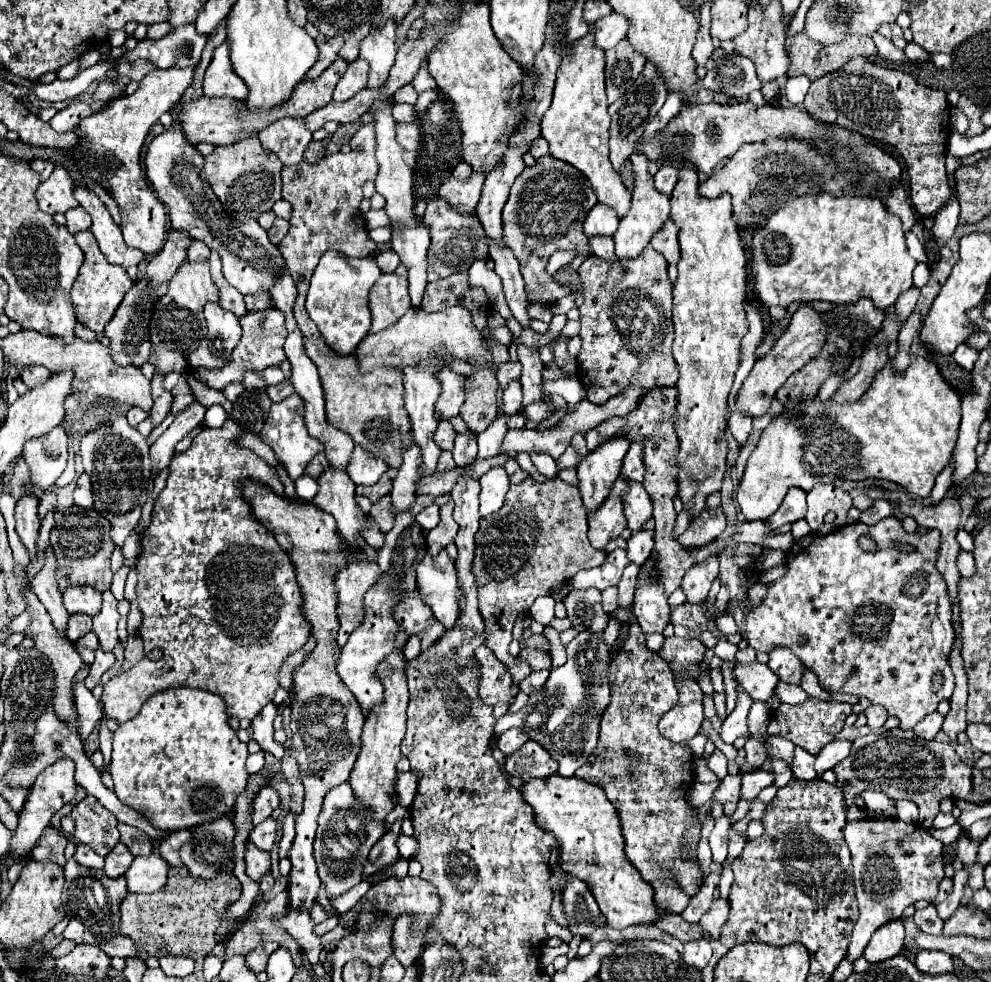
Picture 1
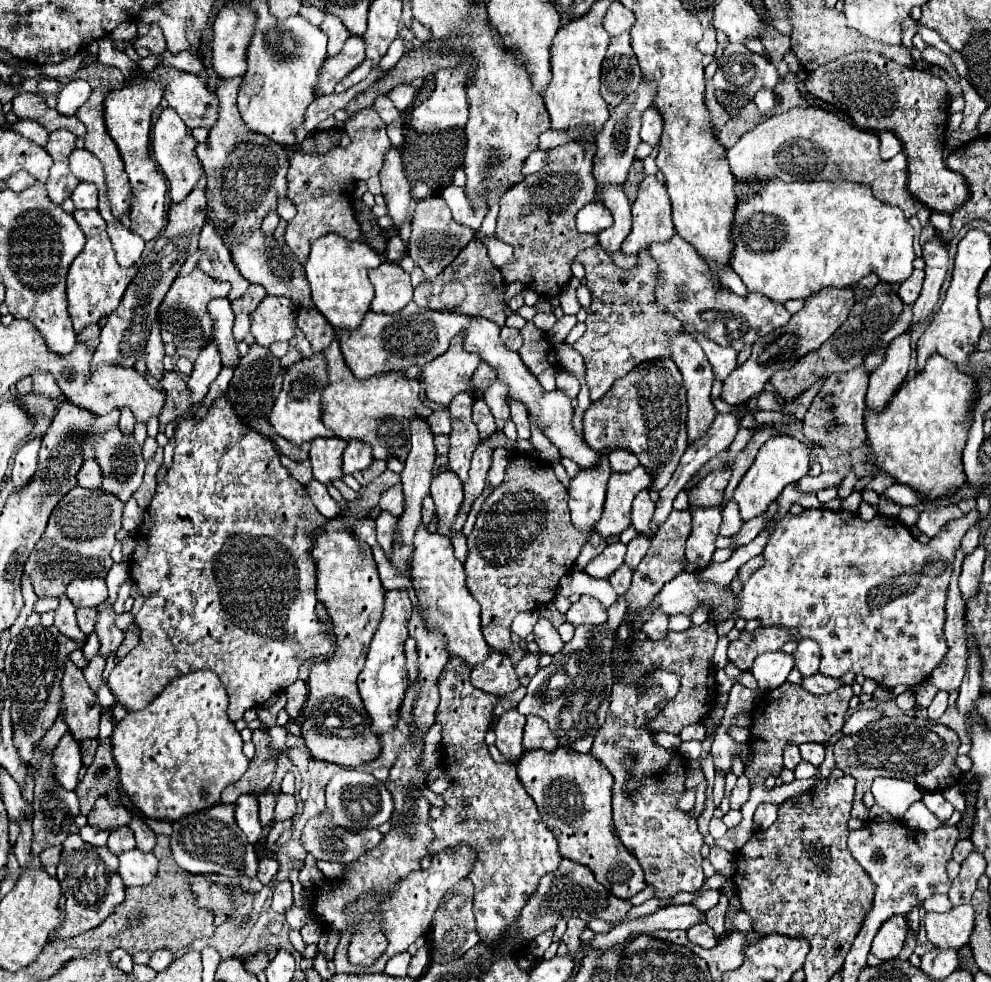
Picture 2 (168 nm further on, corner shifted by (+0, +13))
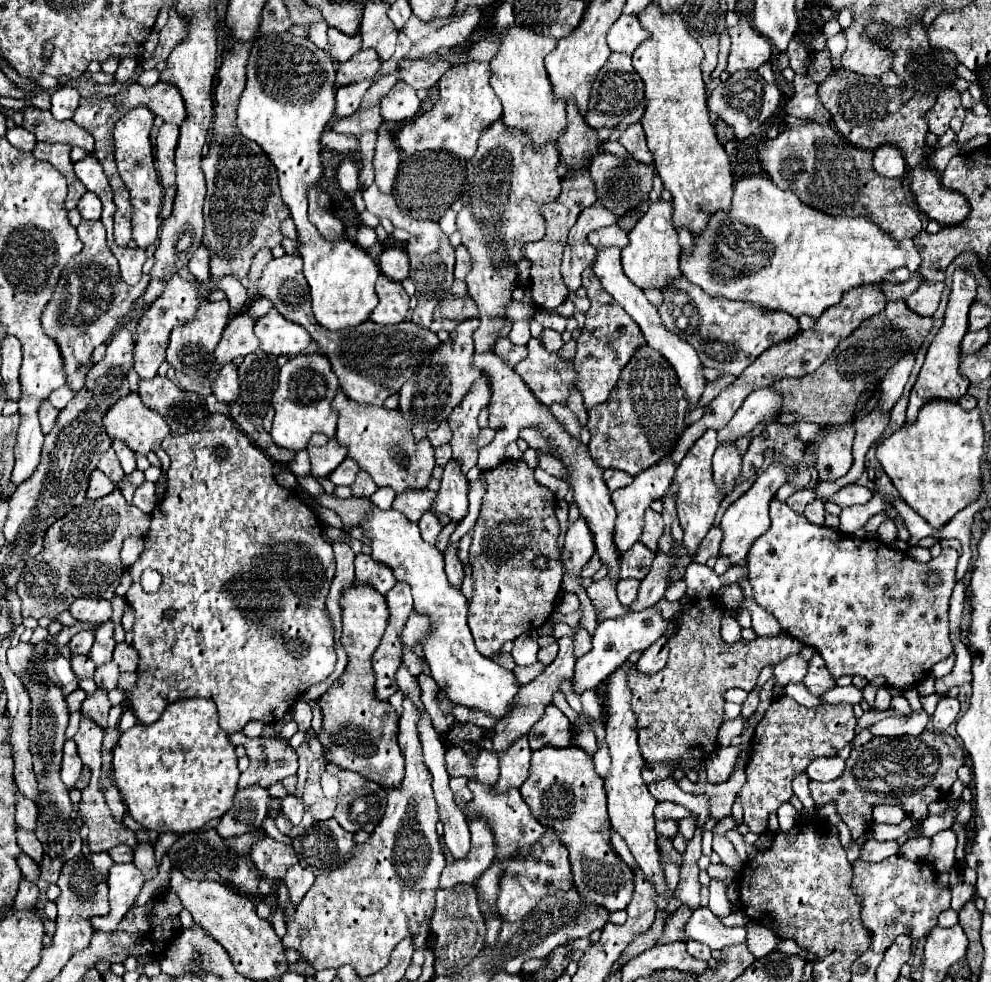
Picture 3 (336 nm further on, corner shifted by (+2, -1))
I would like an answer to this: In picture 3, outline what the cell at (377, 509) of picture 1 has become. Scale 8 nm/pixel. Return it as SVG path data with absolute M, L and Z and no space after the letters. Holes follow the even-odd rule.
M406 490L398 494L392 502L392 508L402 512L410 522L418 522L424 512L430 510L430 500L434 500L434 492L430 490Z

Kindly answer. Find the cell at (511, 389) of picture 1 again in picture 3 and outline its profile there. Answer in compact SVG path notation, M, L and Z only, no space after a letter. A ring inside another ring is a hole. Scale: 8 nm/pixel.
M448 544L446 552L444 552L444 560L446 560L448 580L454 586L460 586L462 584L462 576L464 576L464 566L462 566L462 562L458 558L458 544Z

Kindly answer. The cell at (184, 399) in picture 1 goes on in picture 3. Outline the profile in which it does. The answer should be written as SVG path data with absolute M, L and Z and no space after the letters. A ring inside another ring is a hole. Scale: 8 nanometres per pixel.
M166 376L140 380L138 394L146 406L158 410L166 418L172 434L194 432L202 428L210 416L200 394L180 390Z

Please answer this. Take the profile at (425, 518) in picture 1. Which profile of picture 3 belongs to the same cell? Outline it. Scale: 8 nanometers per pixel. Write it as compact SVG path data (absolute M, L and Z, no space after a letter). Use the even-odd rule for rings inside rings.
M426 512L420 520L418 520L418 526L420 526L420 532L422 532L422 538L428 542L428 544L434 544L440 530L442 530L442 524L440 520L432 514L432 512Z

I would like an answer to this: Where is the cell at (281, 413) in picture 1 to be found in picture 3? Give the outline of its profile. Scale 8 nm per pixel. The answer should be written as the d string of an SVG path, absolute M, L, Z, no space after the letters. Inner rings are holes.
M302 354L292 358L280 368L280 384L274 392L272 404L276 410L272 424L272 438L280 448L304 450L314 432L324 432L328 438L336 434L338 414L330 408L330 402L338 390L338 378L332 372L332 366L322 354Z

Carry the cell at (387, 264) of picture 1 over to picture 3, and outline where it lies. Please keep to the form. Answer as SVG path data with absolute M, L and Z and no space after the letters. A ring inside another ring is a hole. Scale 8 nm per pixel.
M388 248L380 256L380 270L390 280L402 282L408 278L408 256L402 248Z

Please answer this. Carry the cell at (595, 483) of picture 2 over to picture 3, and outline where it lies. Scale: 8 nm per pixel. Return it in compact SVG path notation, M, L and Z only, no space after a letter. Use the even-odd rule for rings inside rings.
M578 516L566 532L566 540L564 540L564 552L562 552L562 562L566 566L566 570L580 574L582 566L588 562L588 558L596 552L594 546L594 534L588 526L588 522Z

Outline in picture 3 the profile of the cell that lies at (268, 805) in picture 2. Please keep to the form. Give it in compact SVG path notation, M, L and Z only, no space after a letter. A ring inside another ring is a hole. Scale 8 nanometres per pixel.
M268 834L258 836L258 840L252 844L250 858L260 872L266 872L266 876L274 880L282 880L286 876L286 870L298 862L292 846L276 842Z

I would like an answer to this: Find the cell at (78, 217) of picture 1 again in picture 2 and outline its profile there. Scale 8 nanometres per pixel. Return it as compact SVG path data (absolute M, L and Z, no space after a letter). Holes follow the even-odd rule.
M80 182L78 188L72 194L72 200L76 204L76 208L96 208L98 206L98 190L92 182Z

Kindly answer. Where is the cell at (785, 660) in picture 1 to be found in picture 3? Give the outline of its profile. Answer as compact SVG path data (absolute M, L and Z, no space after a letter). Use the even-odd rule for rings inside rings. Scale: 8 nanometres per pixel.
M814 654L808 662L808 672L804 676L804 686L814 694L814 696L820 696L824 694L826 690L834 688L834 680L828 672L828 668L824 666L824 660L820 654Z

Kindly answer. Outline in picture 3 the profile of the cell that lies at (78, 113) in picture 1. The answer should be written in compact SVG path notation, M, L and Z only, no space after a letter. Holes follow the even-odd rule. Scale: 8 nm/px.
M60 86L52 94L52 114L56 120L70 120L80 104L80 94L78 90L70 86Z

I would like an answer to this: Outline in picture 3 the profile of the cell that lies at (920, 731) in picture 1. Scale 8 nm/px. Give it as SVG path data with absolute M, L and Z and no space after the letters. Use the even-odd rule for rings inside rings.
M944 696L934 714L932 714L932 726L936 732L944 732L954 720L956 720L956 714L960 710L960 704L958 704L958 698L950 698L950 696Z

